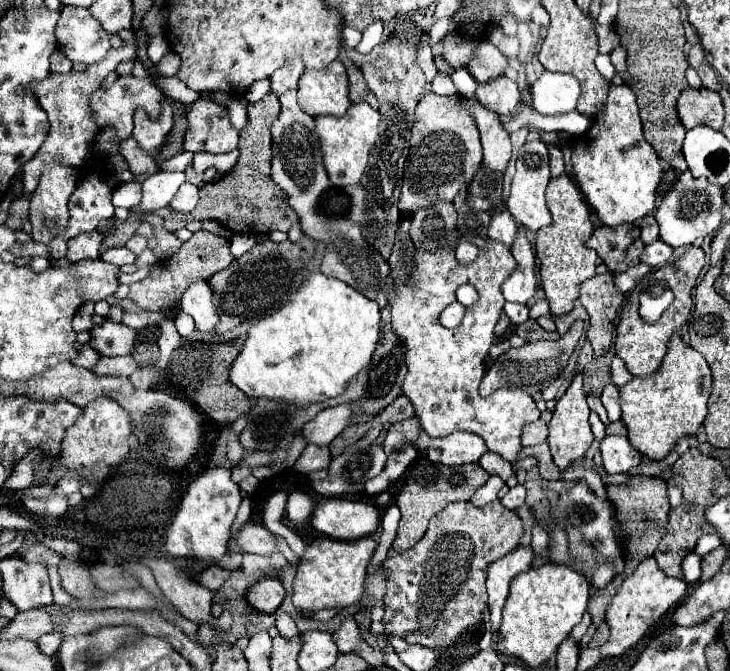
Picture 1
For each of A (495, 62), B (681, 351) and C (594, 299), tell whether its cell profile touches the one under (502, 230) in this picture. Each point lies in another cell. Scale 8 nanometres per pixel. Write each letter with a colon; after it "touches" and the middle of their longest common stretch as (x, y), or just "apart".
A: apart
B: apart
C: apart

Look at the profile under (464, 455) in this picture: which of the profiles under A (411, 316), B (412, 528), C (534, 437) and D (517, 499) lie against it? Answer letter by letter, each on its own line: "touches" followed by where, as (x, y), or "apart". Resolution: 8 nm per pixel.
A: touches (457, 431)
B: touches (444, 464)
C: apart
D: apart

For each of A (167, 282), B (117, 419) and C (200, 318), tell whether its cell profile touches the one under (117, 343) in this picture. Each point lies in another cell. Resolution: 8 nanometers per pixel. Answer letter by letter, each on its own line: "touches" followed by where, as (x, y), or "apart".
A: apart
B: apart
C: apart

